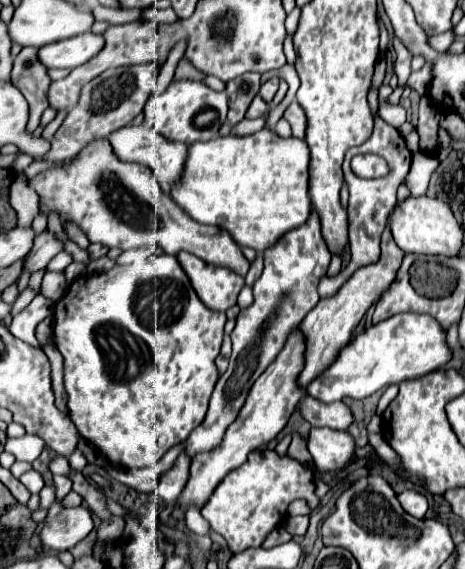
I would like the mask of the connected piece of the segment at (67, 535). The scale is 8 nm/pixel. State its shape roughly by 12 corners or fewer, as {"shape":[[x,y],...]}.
{"shape":[[53,476],[55,500],[41,528],[49,550],[69,550],[91,530],[87,508],[65,508],[71,480]]}

